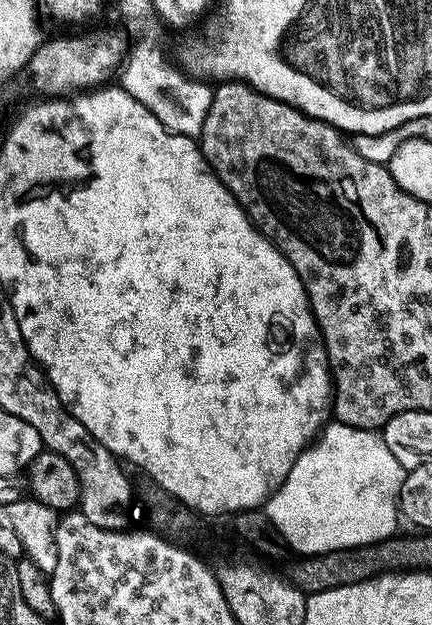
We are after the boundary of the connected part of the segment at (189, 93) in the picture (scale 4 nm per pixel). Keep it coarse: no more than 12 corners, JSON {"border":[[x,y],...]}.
{"border":[[142,41],[120,88],[170,132],[201,138],[214,89]]}

